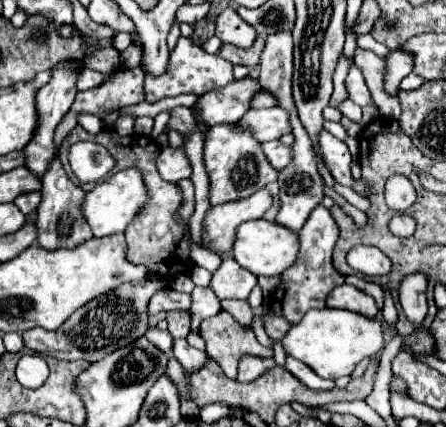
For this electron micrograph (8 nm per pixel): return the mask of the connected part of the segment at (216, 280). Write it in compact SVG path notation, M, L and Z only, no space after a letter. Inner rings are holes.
M223 257L223 263L213 273L209 287L223 301L223 299L247 299L255 285L257 277L253 277L253 273L241 269L233 259Z

